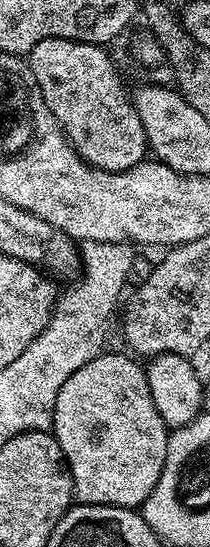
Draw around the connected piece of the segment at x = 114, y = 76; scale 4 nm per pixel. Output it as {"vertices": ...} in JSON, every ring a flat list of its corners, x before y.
{"vertices":[[49,37,36,43,36,47,32,47,32,51,28,54,28,62,43,93,44,102,61,125,62,132,66,134,75,152,94,169,119,173,128,171,141,161,147,160,148,146,144,127,140,123,140,115,136,115,133,100,128,96,128,89,126,93,121,79,118,78,118,69,106,52,107,50,101,45]]}

